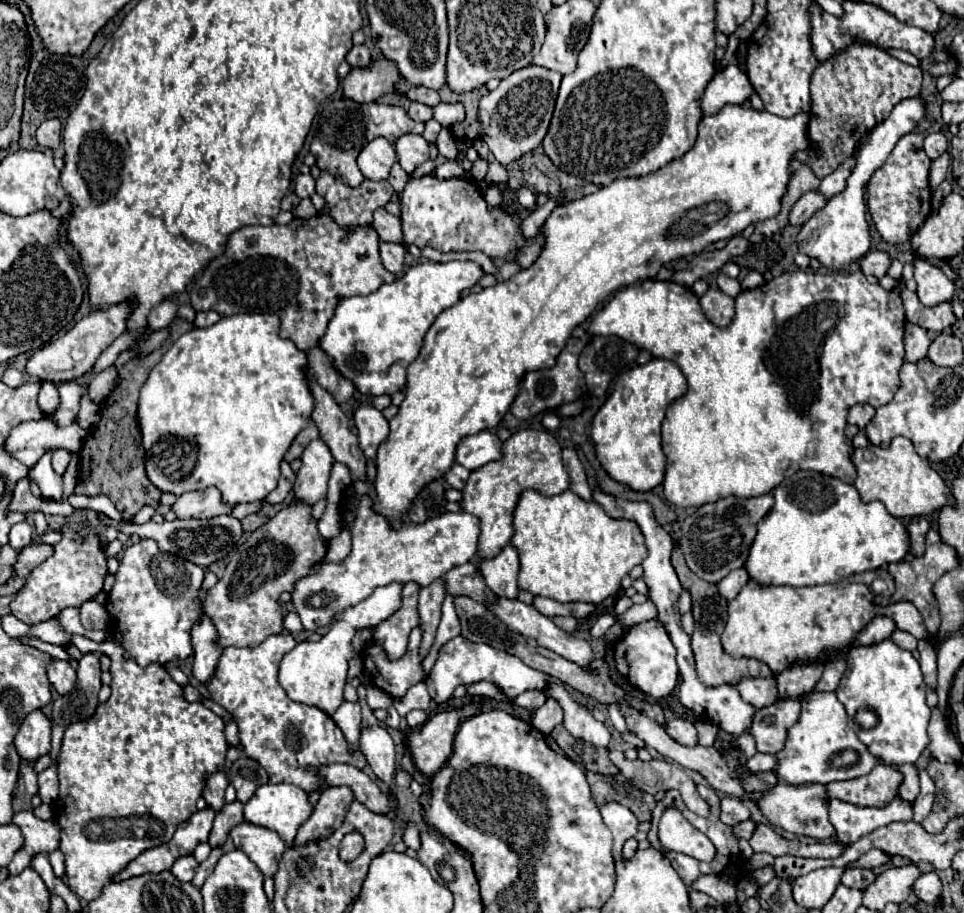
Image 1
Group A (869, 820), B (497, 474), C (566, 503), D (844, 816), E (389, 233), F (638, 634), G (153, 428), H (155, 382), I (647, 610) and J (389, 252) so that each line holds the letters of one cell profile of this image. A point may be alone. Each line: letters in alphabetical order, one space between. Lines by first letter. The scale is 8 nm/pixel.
A D
B
C
E
F
G H
I
J

